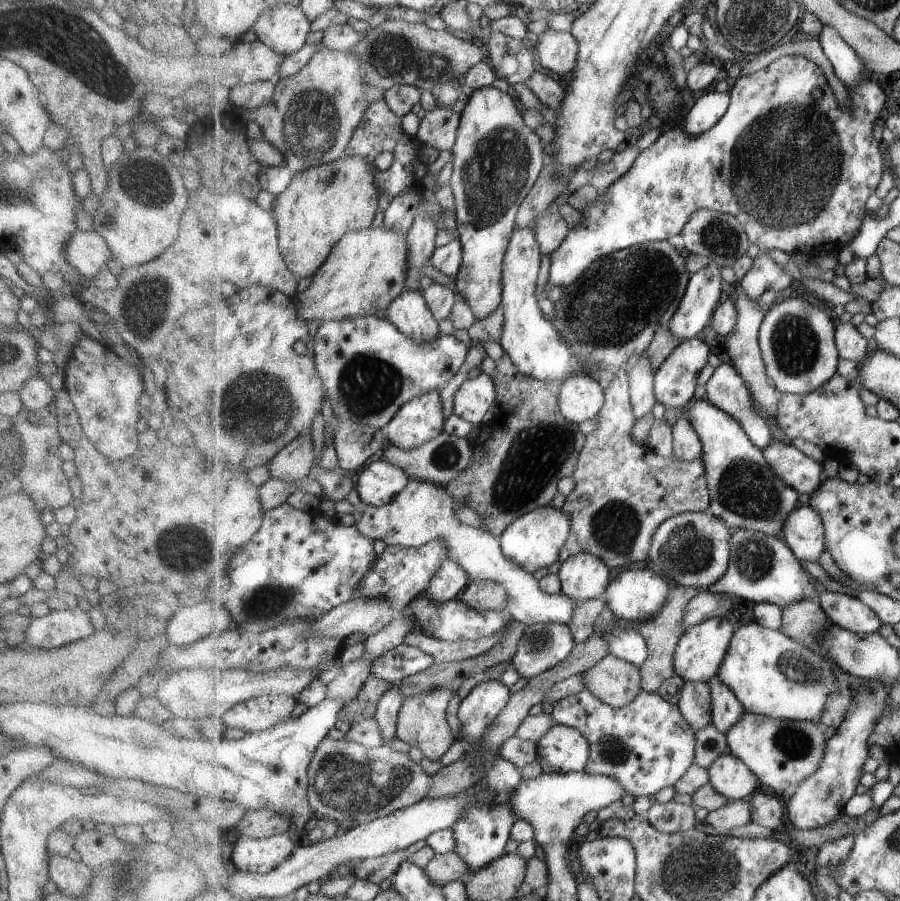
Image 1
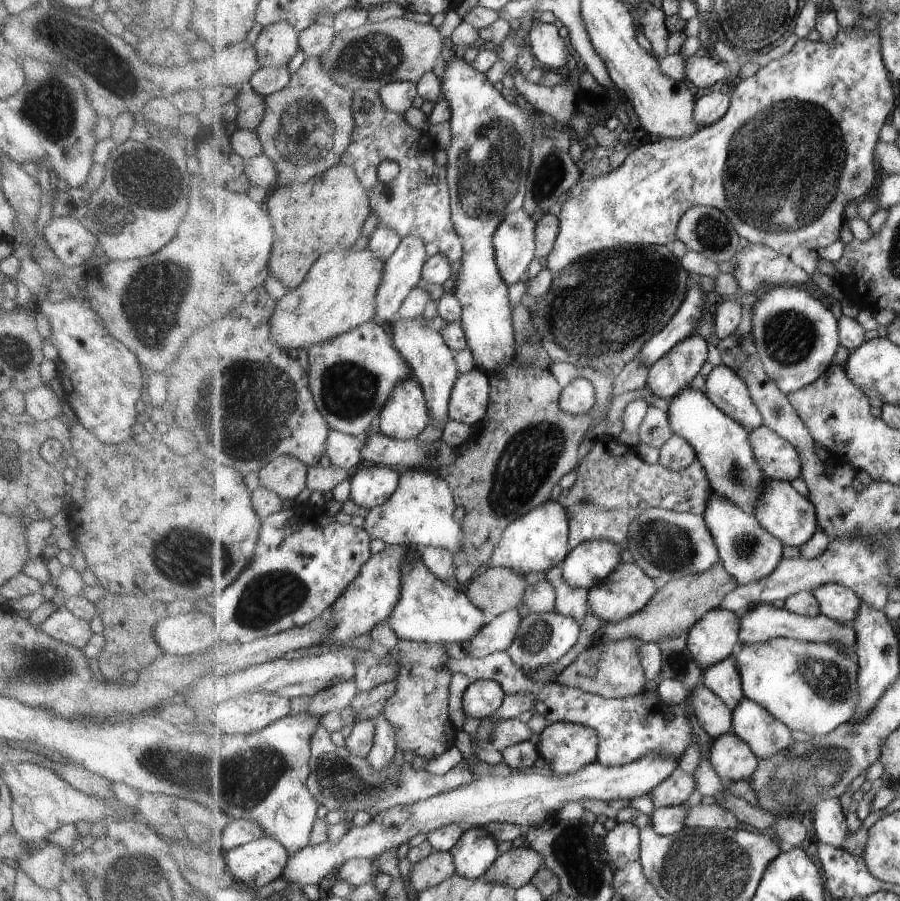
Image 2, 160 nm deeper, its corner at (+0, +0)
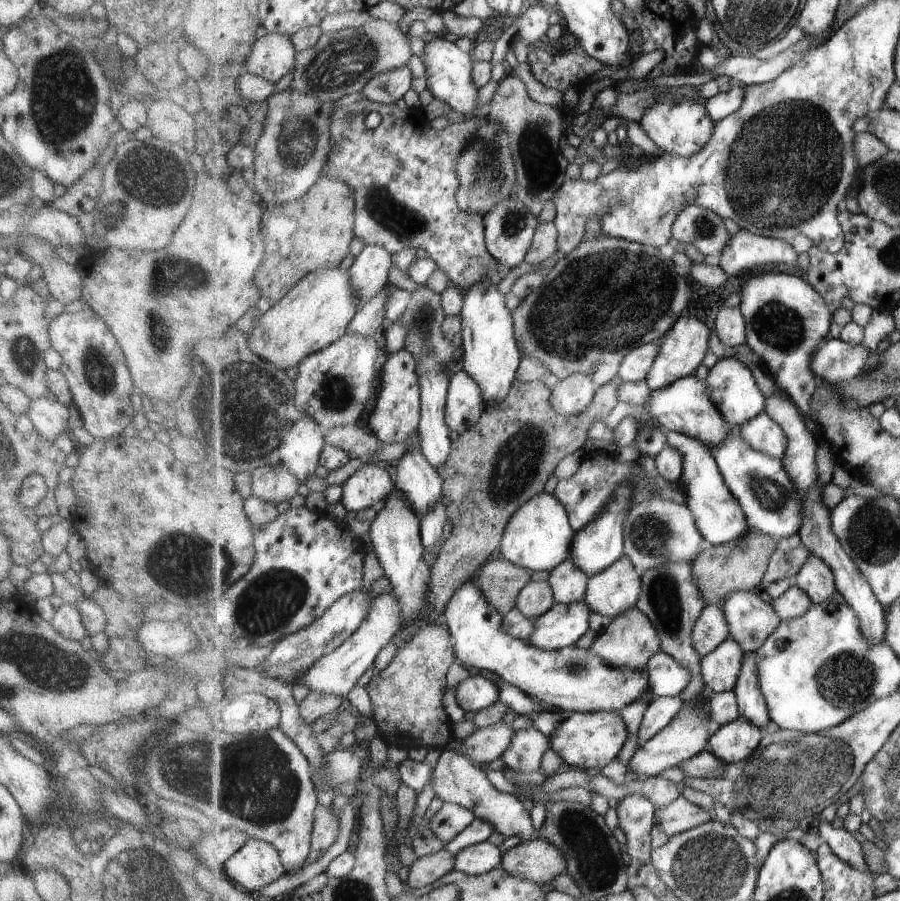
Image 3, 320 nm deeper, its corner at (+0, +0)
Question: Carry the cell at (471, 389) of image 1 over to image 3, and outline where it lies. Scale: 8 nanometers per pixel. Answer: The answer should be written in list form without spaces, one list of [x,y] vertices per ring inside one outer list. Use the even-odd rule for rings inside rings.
[[[461,368],[451,376],[449,390],[445,420],[450,430],[461,434],[480,421],[486,402],[477,381]]]

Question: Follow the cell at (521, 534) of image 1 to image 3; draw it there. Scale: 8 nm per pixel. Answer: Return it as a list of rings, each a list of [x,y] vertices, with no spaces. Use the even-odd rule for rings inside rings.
[[[540,492],[527,501],[508,520],[503,540],[499,548],[501,558],[517,563],[519,566],[533,570],[551,572],[572,558],[572,546],[576,530],[569,518],[568,508],[549,492]]]

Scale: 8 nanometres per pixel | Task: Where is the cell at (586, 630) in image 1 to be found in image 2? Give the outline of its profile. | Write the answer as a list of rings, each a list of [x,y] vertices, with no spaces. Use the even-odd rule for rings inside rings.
[[[559,566],[545,572],[545,579],[555,587],[557,593],[556,610],[576,618],[580,624],[585,622],[585,616],[591,612],[589,608],[589,591],[574,587],[566,581],[563,569]]]

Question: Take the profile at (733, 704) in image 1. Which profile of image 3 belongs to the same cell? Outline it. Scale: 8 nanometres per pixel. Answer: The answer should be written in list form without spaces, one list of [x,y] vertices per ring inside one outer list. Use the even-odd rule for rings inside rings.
[[[729,637],[701,659],[702,678],[713,693],[734,691],[744,659],[737,639]]]

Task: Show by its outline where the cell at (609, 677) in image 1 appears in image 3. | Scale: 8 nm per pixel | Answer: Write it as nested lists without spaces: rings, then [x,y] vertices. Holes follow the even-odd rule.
[[[635,607],[612,619],[608,627],[600,631],[590,649],[612,665],[645,671],[653,656],[662,651],[662,644],[658,628],[652,618],[649,618],[649,615],[640,607]]]

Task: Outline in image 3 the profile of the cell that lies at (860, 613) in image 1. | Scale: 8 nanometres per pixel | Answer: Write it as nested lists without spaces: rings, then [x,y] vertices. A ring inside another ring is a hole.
[[[816,554],[805,561],[791,583],[800,586],[815,603],[830,601],[838,592],[831,567]]]

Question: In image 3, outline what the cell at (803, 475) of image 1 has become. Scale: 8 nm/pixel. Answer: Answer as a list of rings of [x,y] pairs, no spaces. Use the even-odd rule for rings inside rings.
[[[767,413],[760,414],[740,425],[744,439],[756,449],[784,459],[788,449],[788,438],[785,431]]]

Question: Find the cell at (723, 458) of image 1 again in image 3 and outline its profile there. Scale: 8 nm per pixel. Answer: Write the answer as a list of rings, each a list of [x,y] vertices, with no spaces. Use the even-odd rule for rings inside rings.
[[[695,375],[680,378],[669,386],[651,390],[645,400],[645,406],[665,432],[681,431],[693,435],[711,445],[712,450],[718,442],[723,442],[729,433],[732,433],[733,425],[726,421],[726,418],[716,407],[716,403],[712,401],[712,397],[708,394],[706,381]]]

